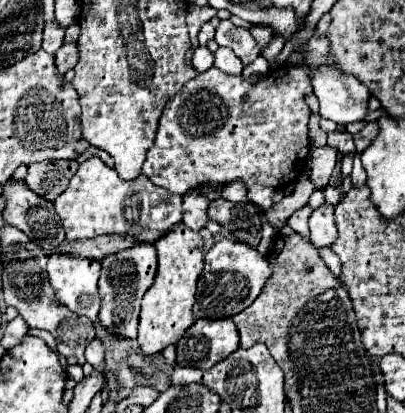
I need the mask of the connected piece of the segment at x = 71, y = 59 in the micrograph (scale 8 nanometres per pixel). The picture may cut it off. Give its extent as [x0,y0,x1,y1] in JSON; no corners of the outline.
[54,42,80,74]

